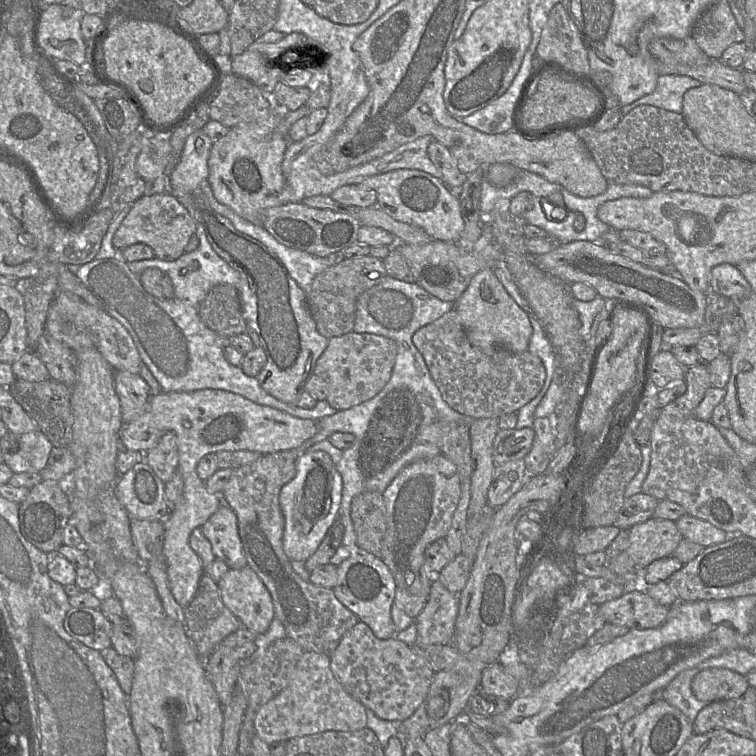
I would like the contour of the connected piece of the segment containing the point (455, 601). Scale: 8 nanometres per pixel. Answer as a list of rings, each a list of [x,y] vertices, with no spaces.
[[[433,579],[427,602],[414,621],[418,643],[451,644],[458,613],[459,595],[451,593],[439,579]]]

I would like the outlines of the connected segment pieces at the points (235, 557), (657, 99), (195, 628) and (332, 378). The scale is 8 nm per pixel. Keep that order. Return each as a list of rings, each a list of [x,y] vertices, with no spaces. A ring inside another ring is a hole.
[[[222,504],[200,528],[210,541],[215,557],[225,562],[229,569],[240,569],[247,565],[237,517],[231,507]]]
[[[682,75],[659,76],[655,90],[628,105],[623,105],[622,113],[640,105],[652,105],[664,110],[682,114],[682,103],[685,92],[701,86],[702,83],[694,78]]]
[[[203,573],[195,597],[185,608],[184,626],[197,654],[205,660],[228,635],[241,628],[242,624],[223,604],[218,583],[207,573]]]
[[[351,331],[329,338],[313,374],[326,382],[328,403],[336,410],[345,410],[373,398],[384,388],[391,377],[396,355],[394,340],[382,335]]]

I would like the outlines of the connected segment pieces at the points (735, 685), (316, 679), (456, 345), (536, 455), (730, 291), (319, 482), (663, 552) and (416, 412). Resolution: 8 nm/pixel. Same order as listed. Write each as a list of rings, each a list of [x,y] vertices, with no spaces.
[[[726,668],[704,669],[691,681],[693,695],[707,704],[739,698],[748,687],[746,676]]]
[[[304,652],[297,662],[290,683],[264,704],[255,715],[254,730],[268,745],[325,731],[351,732],[367,726],[367,709],[335,679],[330,656]]]
[[[453,308],[435,321],[419,328],[413,335],[413,343],[421,352],[426,365],[438,386],[444,400],[455,411],[472,418],[496,418],[517,413],[530,402],[543,387],[546,369],[539,357],[529,350],[514,354],[501,349],[493,355],[486,355],[473,346],[465,333],[460,317]]]
[[[535,418],[533,429],[535,438],[530,452],[525,456],[525,466],[528,477],[546,472],[546,469],[556,454],[551,419]]]
[[[724,263],[712,268],[710,291],[739,301],[748,297],[751,286],[735,265]]]
[[[307,450],[299,455],[296,475],[282,487],[279,495],[285,521],[283,550],[290,561],[306,561],[318,549],[328,529],[338,519],[342,489],[341,474],[328,453]]]
[[[650,518],[638,523],[629,529],[629,547],[626,550],[638,568],[645,569],[653,561],[672,555],[683,537],[675,521],[667,519]]]
[[[409,389],[392,391],[375,412],[369,428],[361,439],[359,469],[365,477],[372,477],[388,468],[412,444],[421,423],[419,405]]]

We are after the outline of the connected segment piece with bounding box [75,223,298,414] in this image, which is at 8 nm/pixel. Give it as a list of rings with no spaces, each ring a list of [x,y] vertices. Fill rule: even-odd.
[[[201,223],[196,224],[195,235],[199,238],[199,246],[192,252],[185,252],[176,260],[164,261],[154,257],[126,262],[118,255],[114,258],[94,259],[87,262],[75,268],[75,275],[98,299],[101,308],[128,330],[142,362],[154,375],[163,392],[221,389],[239,394],[257,404],[270,406],[289,414],[288,407],[298,406],[276,399],[261,387],[257,377],[246,375],[240,367],[230,364],[224,357],[224,348],[230,345],[231,339],[225,339],[209,329],[199,316],[199,305],[213,286],[226,283],[237,287],[239,291],[240,274],[213,250],[207,239],[204,226]],[[147,268],[158,268],[170,277],[174,288],[172,298],[156,298],[143,288],[139,275]]]

